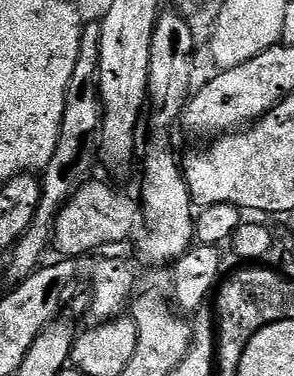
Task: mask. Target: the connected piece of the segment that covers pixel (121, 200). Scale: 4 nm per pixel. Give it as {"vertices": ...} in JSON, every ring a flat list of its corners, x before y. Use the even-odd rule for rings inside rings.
{"vertices":[[88,179,63,205,55,220,53,249,63,259,74,259,94,254,102,245,119,245,144,228,145,222,138,200,114,193,103,181],[139,229,139,231,138,231],[135,233,135,234,134,234]]}

